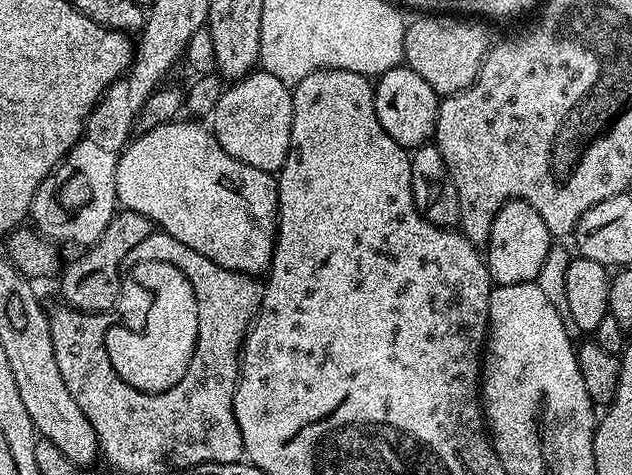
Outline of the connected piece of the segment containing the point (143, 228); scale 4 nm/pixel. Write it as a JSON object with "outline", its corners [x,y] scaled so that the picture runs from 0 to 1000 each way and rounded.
{"outline":[[[207,440],[182,446],[180,459],[165,478],[165,491],[152,514],[134,526],[131,541],[114,552],[98,575],[98,625],[112,651],[123,651],[130,659],[166,661],[179,653],[187,640],[187,621],[193,615],[190,589],[190,560],[195,545],[241,486],[237,463]]]}

